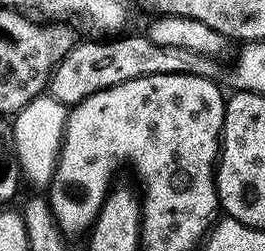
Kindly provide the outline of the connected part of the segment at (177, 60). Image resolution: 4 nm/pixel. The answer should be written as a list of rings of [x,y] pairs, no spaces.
[[[145,35],[139,37],[118,37],[113,39],[102,39],[106,41],[86,41],[75,44],[74,48],[69,49],[64,55],[53,73],[50,74],[50,84],[48,86],[49,96],[64,106],[72,106],[88,99],[96,91],[104,91],[108,87],[116,87],[116,83],[128,83],[128,79],[140,79],[148,75],[196,75],[197,77],[217,78],[218,65],[213,56],[196,51],[188,51],[188,47],[160,47],[152,43],[152,39]]]

